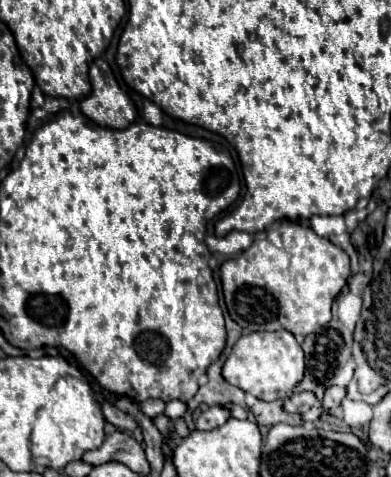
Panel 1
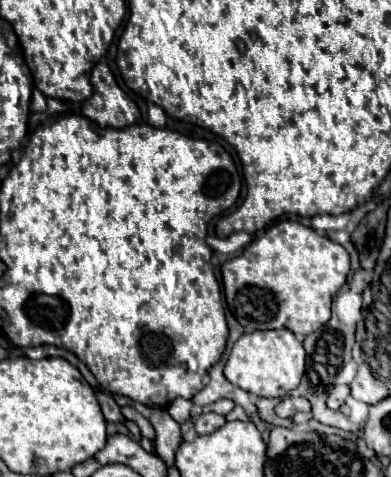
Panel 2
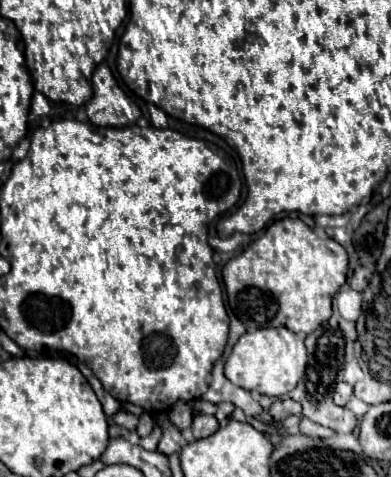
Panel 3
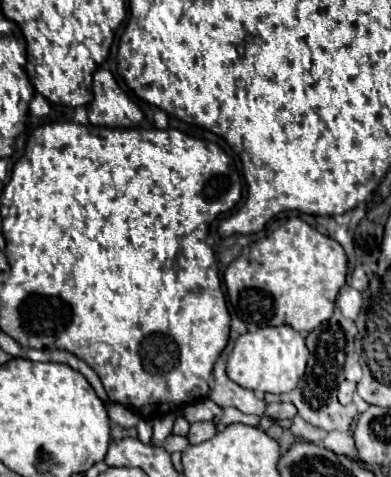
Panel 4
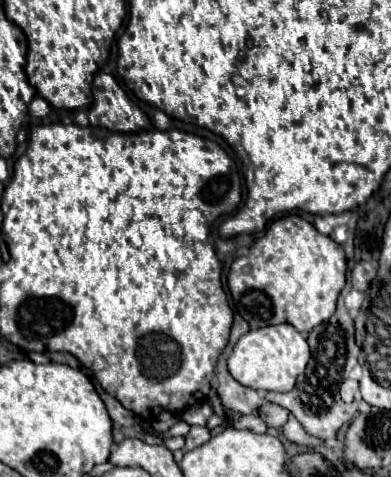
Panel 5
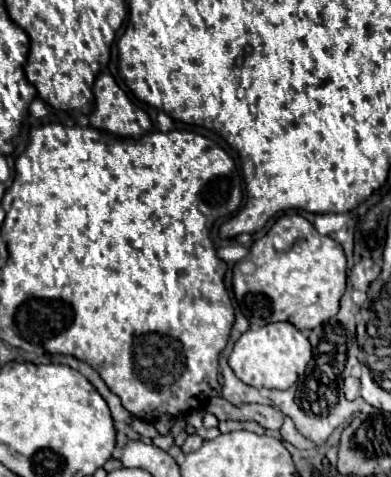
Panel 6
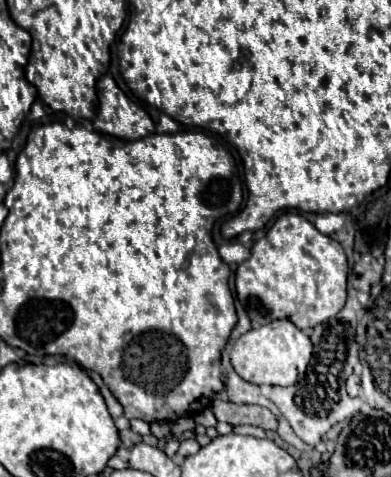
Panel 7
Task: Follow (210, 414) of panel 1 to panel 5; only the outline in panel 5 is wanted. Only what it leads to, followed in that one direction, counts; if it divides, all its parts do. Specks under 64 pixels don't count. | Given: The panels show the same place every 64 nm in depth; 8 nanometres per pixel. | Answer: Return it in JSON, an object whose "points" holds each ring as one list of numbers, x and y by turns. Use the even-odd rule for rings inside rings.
{"points":[[192,426,186,436,186,450,192,450,210,440,210,430,206,426]]}

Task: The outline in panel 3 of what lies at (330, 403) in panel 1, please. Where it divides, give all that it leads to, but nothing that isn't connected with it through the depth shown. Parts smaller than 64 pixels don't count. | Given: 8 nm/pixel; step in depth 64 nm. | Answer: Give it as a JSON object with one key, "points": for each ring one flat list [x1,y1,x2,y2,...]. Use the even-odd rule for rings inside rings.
{"points":[[346,382,336,384,336,388,334,388,334,396,332,396,336,406,346,406,348,400,350,400,350,396,352,396,352,386,350,386,350,384,346,384]]}

